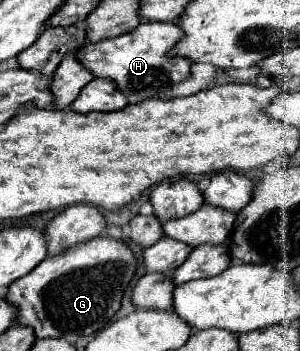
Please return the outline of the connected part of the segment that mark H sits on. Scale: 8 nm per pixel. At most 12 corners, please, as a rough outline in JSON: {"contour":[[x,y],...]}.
{"contour":[[146,21],[76,57],[124,95],[150,99],[190,77],[166,57],[178,25]]}

